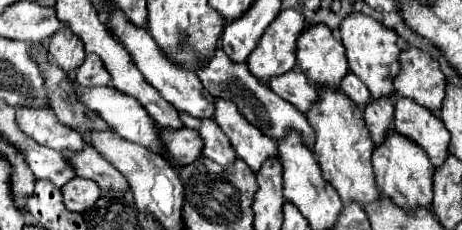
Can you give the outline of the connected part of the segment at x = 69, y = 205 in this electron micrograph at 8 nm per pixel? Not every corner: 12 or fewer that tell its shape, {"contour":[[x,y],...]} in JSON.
{"contour":[[74,177],[62,187],[66,209],[84,213],[100,199],[100,187]]}

